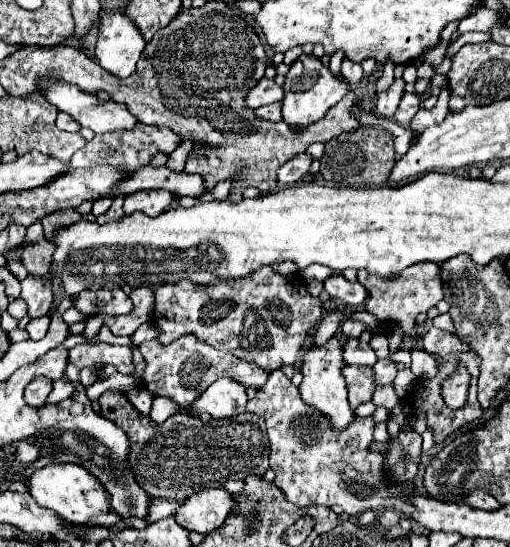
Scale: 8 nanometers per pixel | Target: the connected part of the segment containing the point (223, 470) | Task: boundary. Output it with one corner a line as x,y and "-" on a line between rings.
108,390
100,396
102,416
122,428
130,440
128,462
136,482
152,496
166,500
184,500
204,488
220,488
230,478
244,480
248,474
264,476
268,470
268,436
260,416
244,412
224,420
200,420
186,412
178,412
162,424
142,416
124,392

